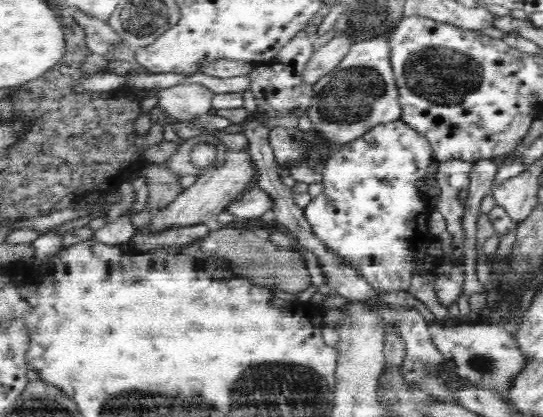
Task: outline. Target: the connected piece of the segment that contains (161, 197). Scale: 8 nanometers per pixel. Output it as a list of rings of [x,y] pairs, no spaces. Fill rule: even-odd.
[[[143,165],[139,170],[146,177],[149,192],[144,210],[160,211],[183,192],[179,176],[173,175],[163,165]]]

